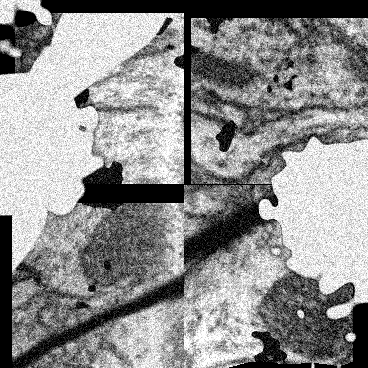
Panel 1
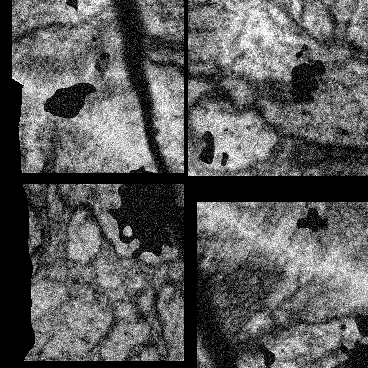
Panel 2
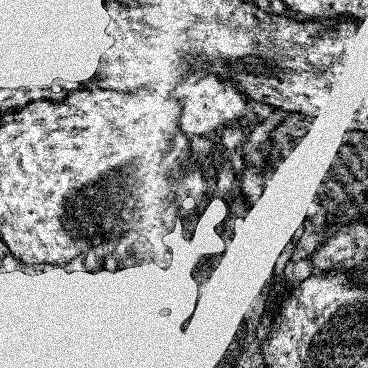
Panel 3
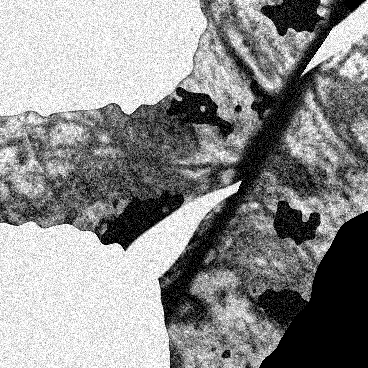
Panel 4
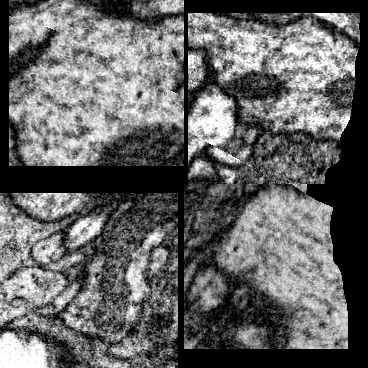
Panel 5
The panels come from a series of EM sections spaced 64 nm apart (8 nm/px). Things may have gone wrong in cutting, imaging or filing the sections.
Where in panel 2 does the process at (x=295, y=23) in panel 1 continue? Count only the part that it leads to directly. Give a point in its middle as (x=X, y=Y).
(x=316, y=19)

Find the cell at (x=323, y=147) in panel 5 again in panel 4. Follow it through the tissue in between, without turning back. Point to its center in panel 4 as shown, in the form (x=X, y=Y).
(x=274, y=263)

